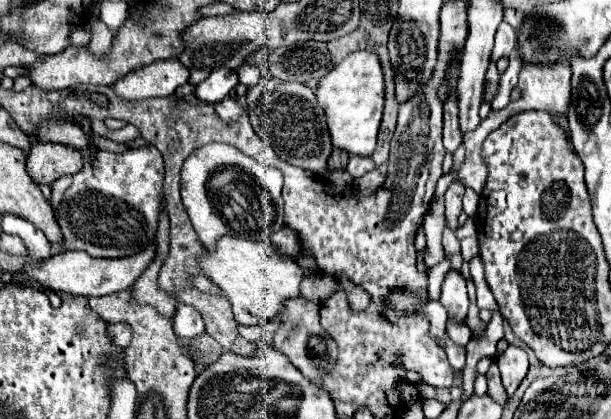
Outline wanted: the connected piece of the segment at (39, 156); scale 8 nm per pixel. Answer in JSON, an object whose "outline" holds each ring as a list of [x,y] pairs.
{"outline":[[[51,142],[33,144],[27,154],[27,168],[37,184],[53,184],[65,174],[75,174],[83,166],[83,154],[79,148]]]}

